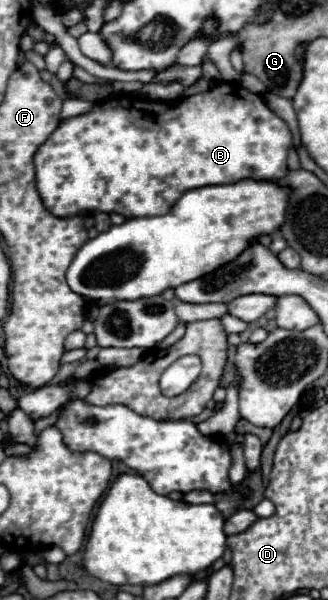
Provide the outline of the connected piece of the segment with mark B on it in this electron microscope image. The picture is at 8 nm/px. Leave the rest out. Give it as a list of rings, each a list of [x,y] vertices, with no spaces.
[[[221,82],[213,86],[207,92],[185,96],[177,100],[177,104],[167,104],[161,100],[141,100],[135,96],[113,96],[107,102],[97,102],[91,106],[89,112],[61,120],[55,132],[39,146],[39,150],[33,156],[35,162],[35,182],[37,182],[37,192],[45,204],[45,208],[57,216],[57,218],[69,218],[69,216],[85,216],[85,214],[121,214],[125,218],[137,218],[137,216],[157,216],[157,214],[167,214],[175,202],[181,198],[183,192],[209,186],[209,184],[231,184],[243,178],[257,178],[257,180],[273,180],[279,182],[281,178],[287,176],[287,152],[291,148],[291,132],[277,114],[269,110],[265,100],[259,94],[251,94],[237,82]]]

